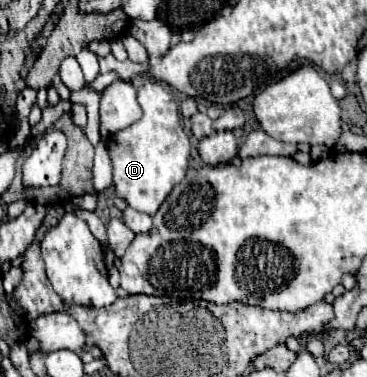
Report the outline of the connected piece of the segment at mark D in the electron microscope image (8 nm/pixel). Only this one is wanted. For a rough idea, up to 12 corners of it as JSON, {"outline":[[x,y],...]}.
{"outline":[[147,81],[141,121],[113,133],[113,187],[153,215],[191,143],[171,91]]}

